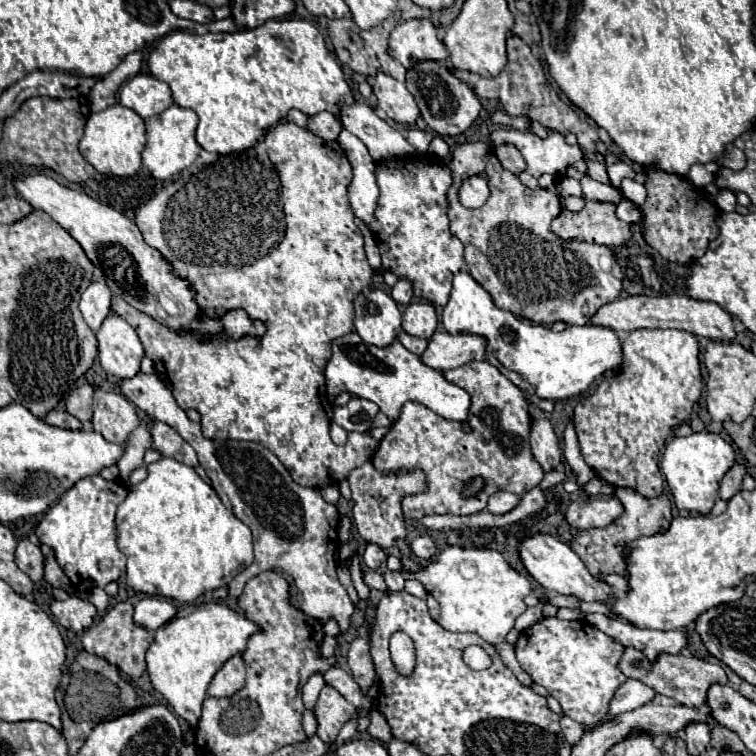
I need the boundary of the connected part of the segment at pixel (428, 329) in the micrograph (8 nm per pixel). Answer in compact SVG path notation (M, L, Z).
M414 301L402 313L402 329L408 335L414 335L414 337L420 337L420 339L428 341L434 335L436 325L438 325L436 311L430 303Z

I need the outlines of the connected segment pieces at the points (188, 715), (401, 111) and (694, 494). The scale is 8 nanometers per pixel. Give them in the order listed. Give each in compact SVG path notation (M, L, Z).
M220 603L180 607L178 613L156 631L154 641L146 651L148 677L152 687L164 695L164 699L182 719L196 727L200 719L200 707L212 677L226 659L246 649L248 637L256 631L256 623Z
M378 73L374 77L372 91L378 99L378 107L382 107L386 111L388 119L402 123L402 125L410 125L410 127L416 125L420 111L404 83L396 81L394 77L390 77L386 73Z
M700 431L690 437L676 437L666 445L666 451L660 461L660 471L668 481L674 503L680 511L708 515L718 499L718 487L724 473L734 465L734 449L716 433Z

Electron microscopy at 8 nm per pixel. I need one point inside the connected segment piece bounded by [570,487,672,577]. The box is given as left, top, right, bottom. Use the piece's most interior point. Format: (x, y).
(601, 550)

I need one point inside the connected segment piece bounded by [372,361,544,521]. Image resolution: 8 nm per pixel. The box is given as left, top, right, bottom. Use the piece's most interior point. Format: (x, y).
(465, 463)

